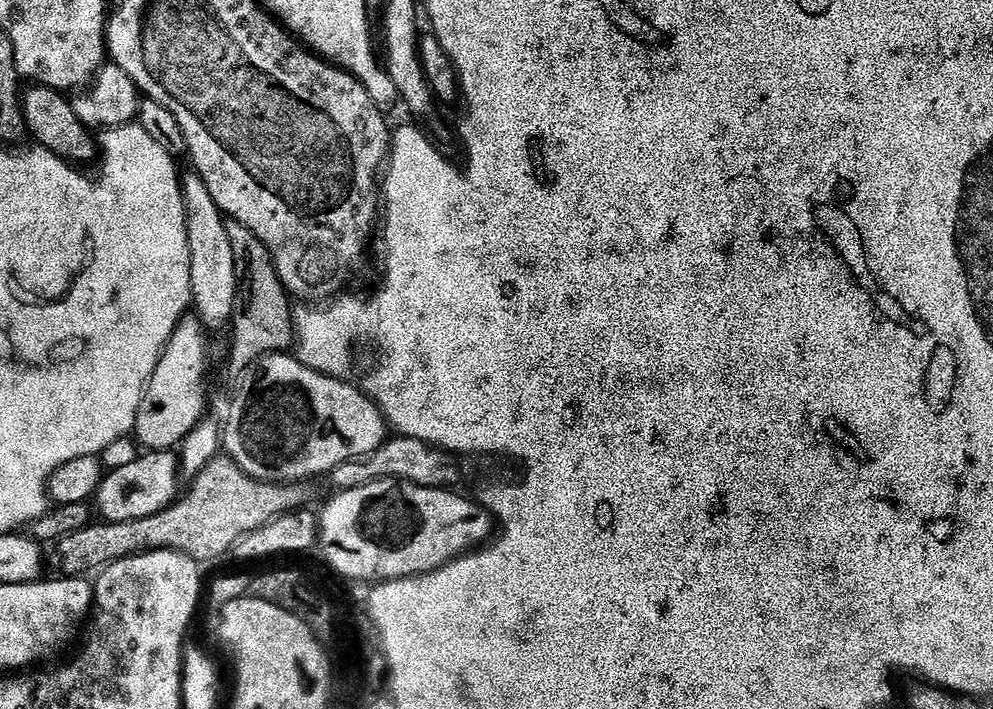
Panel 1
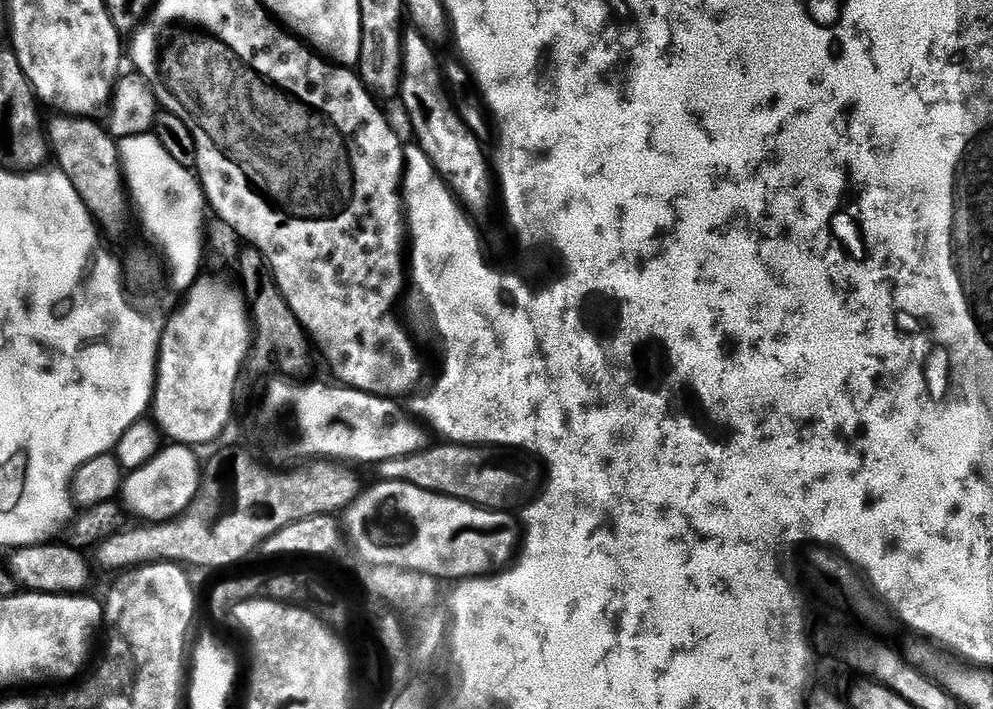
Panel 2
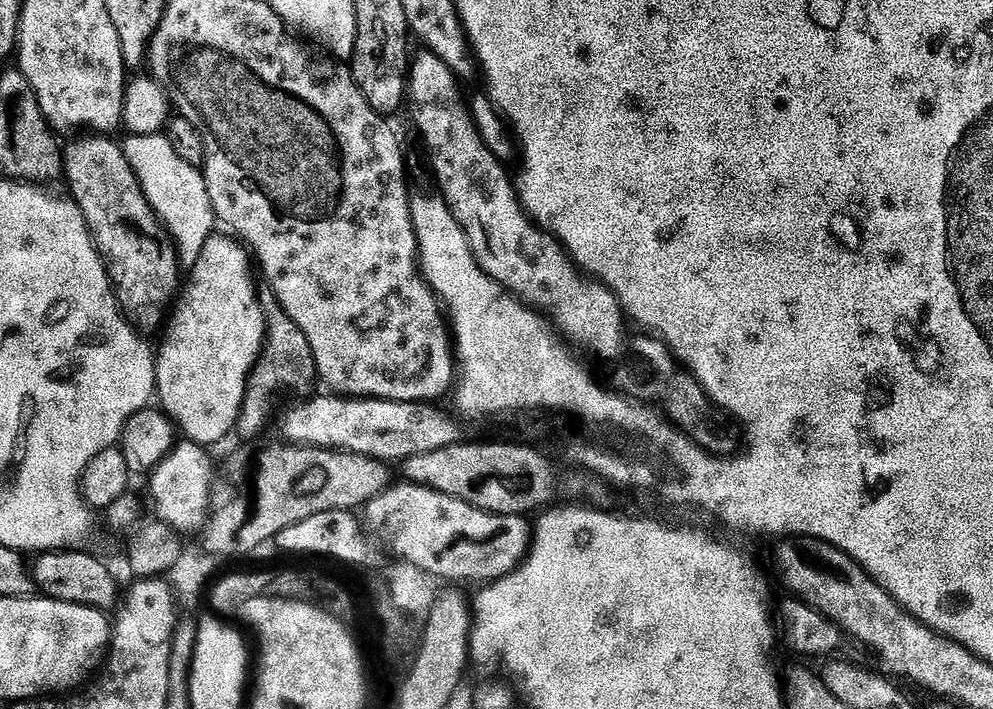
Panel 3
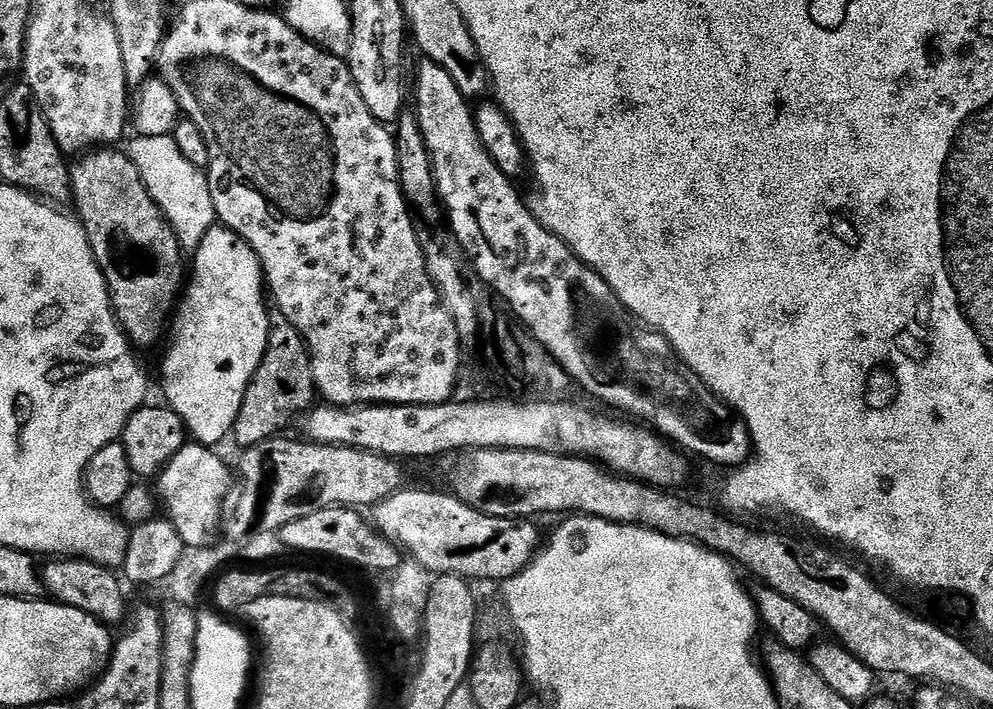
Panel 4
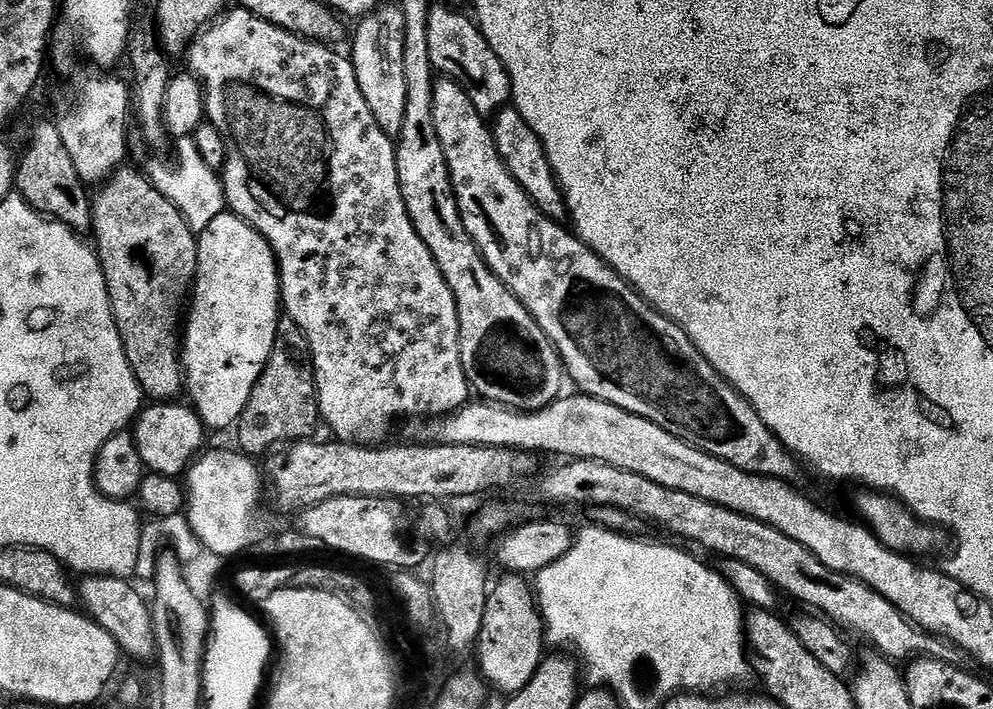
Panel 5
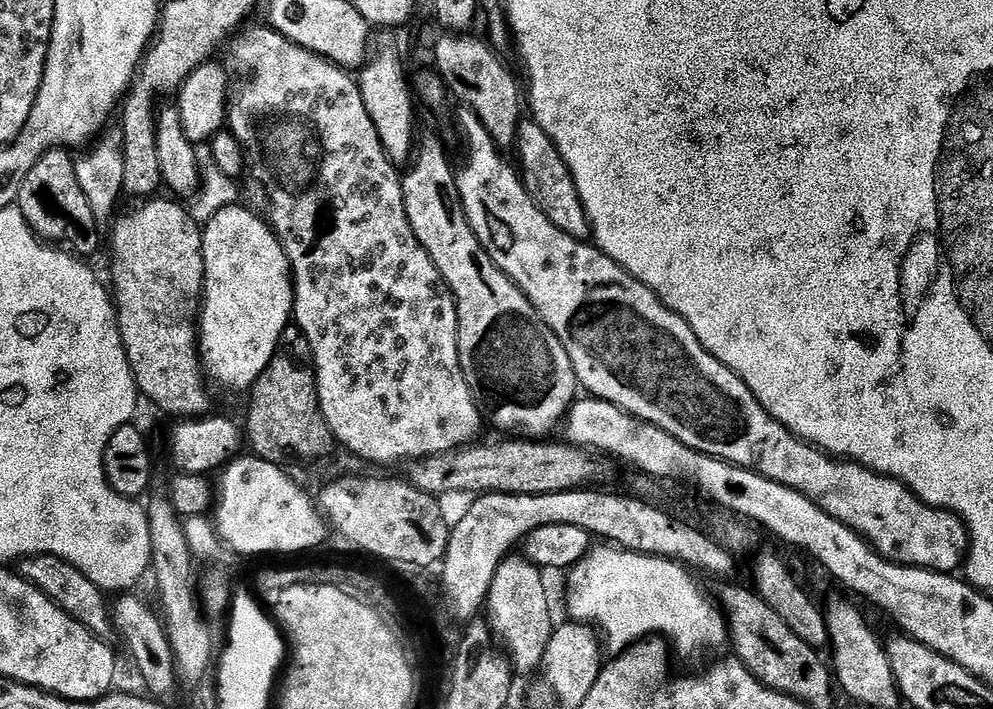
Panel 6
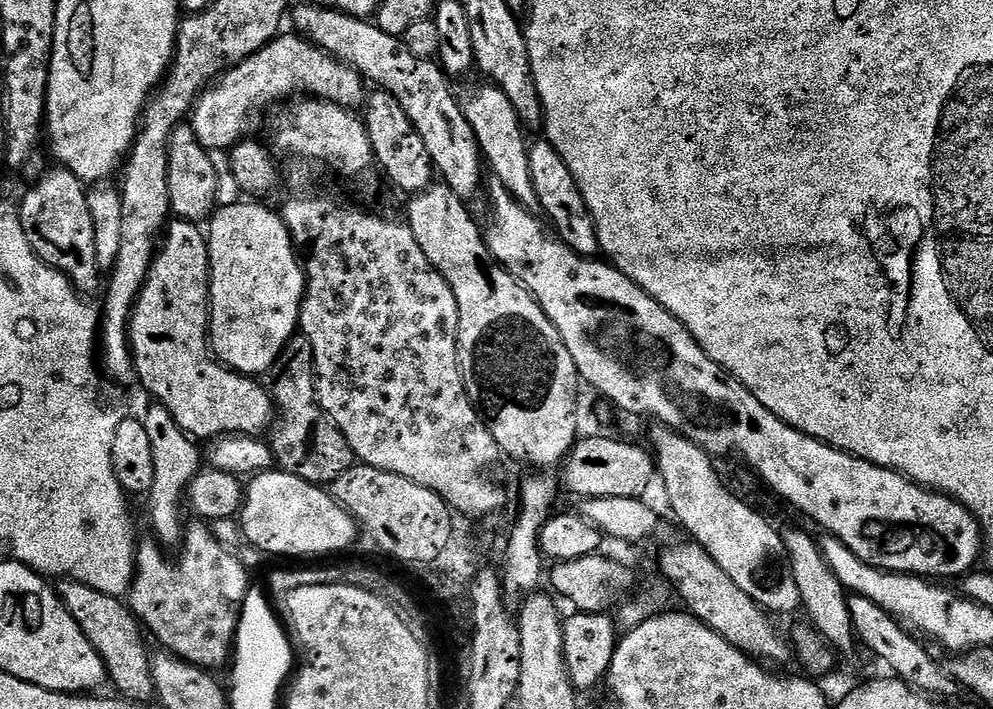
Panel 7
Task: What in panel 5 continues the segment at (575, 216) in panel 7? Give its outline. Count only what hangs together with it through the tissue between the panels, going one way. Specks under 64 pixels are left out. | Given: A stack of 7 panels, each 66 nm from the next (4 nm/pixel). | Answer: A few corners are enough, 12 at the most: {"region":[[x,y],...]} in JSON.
{"region":[[516,107],[491,117],[510,178],[557,222],[564,192],[538,134]]}

